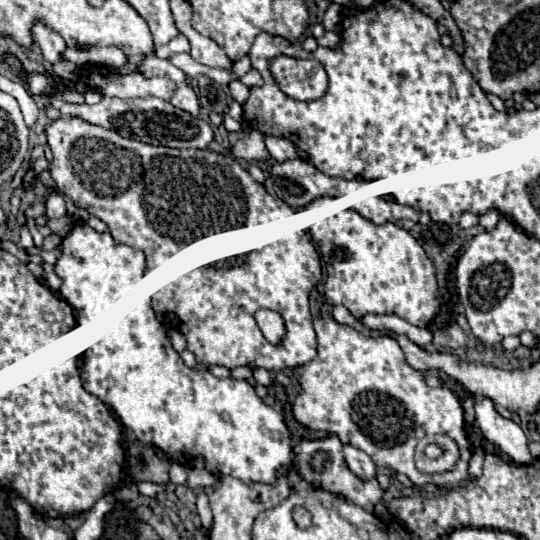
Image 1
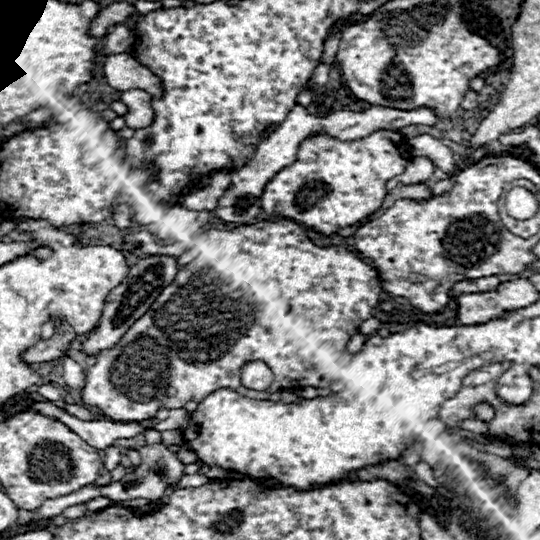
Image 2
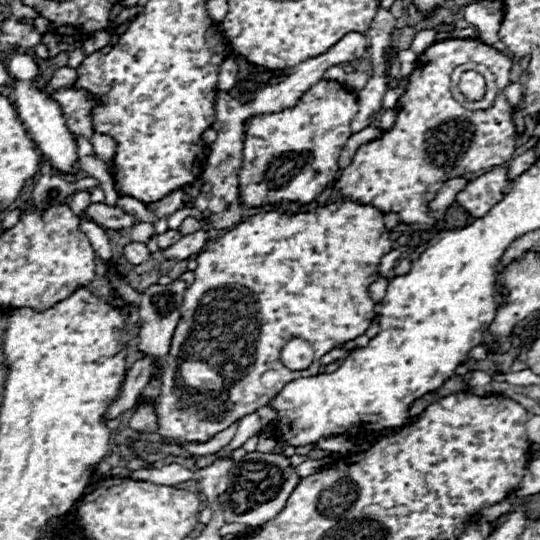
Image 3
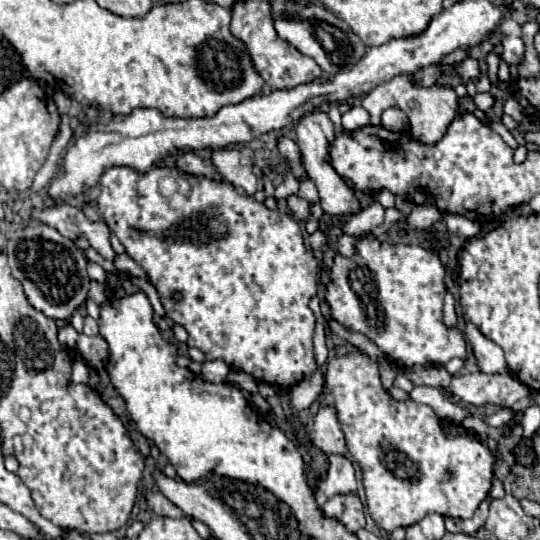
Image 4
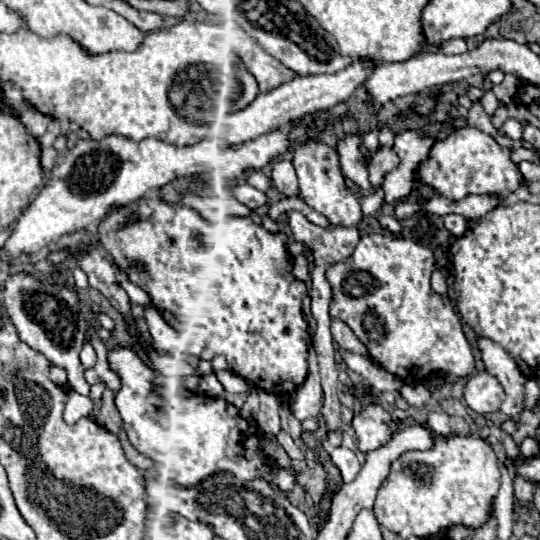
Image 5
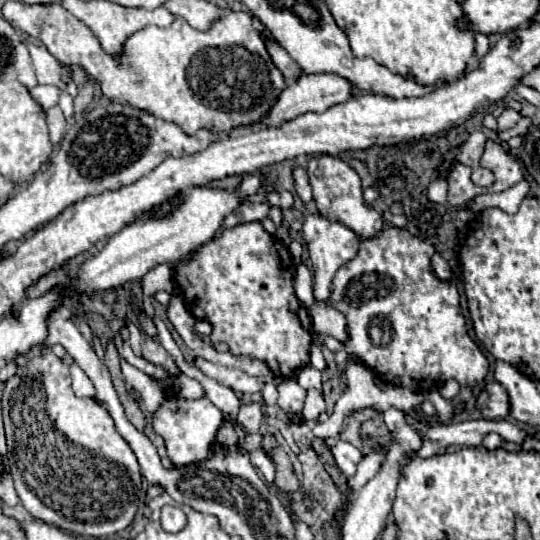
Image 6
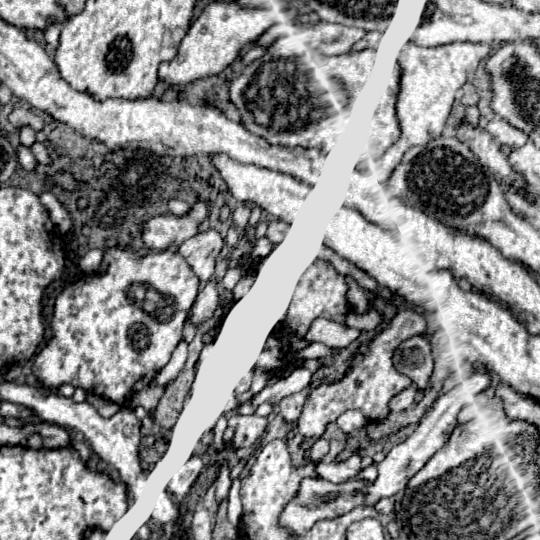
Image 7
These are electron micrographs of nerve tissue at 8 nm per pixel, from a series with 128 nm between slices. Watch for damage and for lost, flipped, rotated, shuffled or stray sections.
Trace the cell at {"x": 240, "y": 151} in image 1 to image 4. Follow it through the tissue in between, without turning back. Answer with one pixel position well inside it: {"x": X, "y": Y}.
{"x": 301, "y": 208}

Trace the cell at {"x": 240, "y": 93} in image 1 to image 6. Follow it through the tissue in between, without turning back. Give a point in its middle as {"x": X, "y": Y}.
{"x": 301, "y": 178}

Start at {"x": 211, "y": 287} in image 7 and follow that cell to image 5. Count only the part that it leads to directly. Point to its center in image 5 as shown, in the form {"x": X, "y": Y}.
{"x": 344, "y": 337}

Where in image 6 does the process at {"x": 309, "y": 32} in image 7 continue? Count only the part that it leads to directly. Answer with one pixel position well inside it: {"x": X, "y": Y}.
{"x": 199, "y": 14}

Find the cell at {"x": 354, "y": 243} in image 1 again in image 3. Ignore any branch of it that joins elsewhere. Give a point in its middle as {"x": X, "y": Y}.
{"x": 293, "y": 154}

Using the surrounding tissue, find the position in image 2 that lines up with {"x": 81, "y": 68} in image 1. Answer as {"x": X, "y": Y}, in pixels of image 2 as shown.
{"x": 39, "y": 346}

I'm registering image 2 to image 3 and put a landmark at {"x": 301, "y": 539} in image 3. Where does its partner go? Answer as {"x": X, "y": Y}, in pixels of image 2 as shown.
{"x": 181, "y": 539}

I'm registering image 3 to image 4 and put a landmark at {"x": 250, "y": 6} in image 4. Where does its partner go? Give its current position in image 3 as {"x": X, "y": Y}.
{"x": 5, "y": 282}

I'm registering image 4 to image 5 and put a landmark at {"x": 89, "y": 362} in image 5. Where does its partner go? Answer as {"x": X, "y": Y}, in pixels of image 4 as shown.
{"x": 93, "y": 333}

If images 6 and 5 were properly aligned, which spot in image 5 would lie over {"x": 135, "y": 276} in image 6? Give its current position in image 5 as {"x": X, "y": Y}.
{"x": 128, "y": 303}

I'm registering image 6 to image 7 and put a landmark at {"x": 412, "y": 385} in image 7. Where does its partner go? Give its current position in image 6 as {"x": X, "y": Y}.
{"x": 138, "y": 363}

